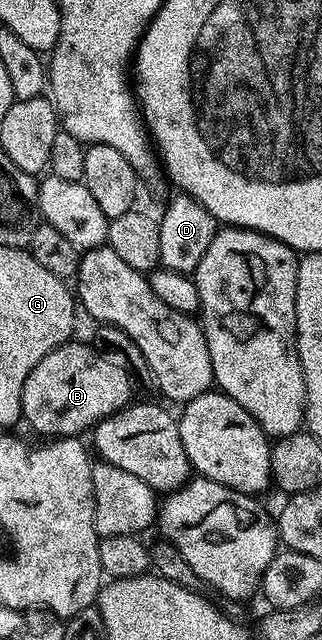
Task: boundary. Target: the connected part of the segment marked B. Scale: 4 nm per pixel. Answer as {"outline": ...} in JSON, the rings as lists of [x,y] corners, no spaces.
{"outline":[[[69,341],[63,343],[58,349],[46,353],[38,365],[26,377],[26,385],[22,385],[22,405],[20,414],[23,422],[29,423],[40,437],[76,437],[89,429],[95,428],[96,424],[107,415],[127,407],[134,395],[134,388],[128,379],[128,374],[114,361],[110,361],[105,355],[100,354],[95,346],[84,343]]]}

